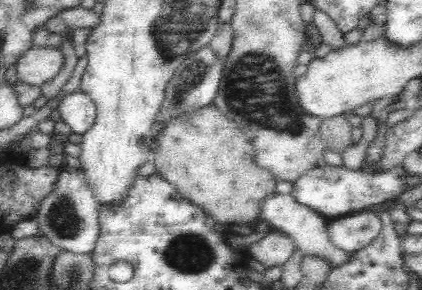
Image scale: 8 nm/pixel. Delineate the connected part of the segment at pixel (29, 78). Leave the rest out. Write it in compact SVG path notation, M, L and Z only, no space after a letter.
M30 45L16 63L17 79L41 86L60 73L64 60L60 47Z

